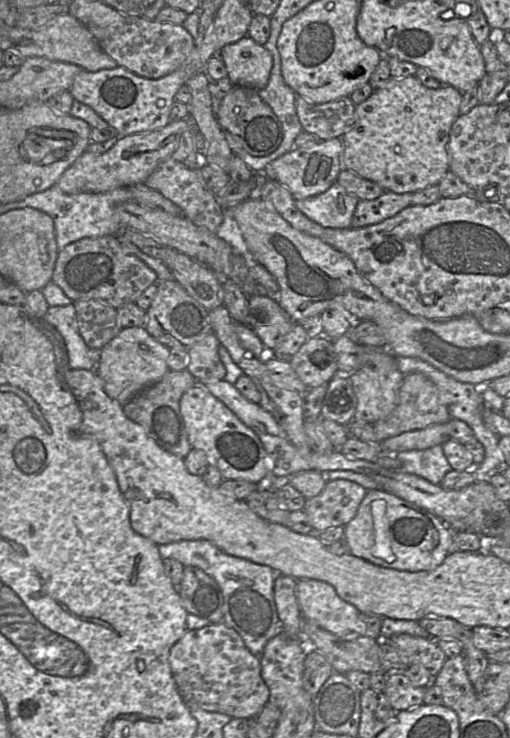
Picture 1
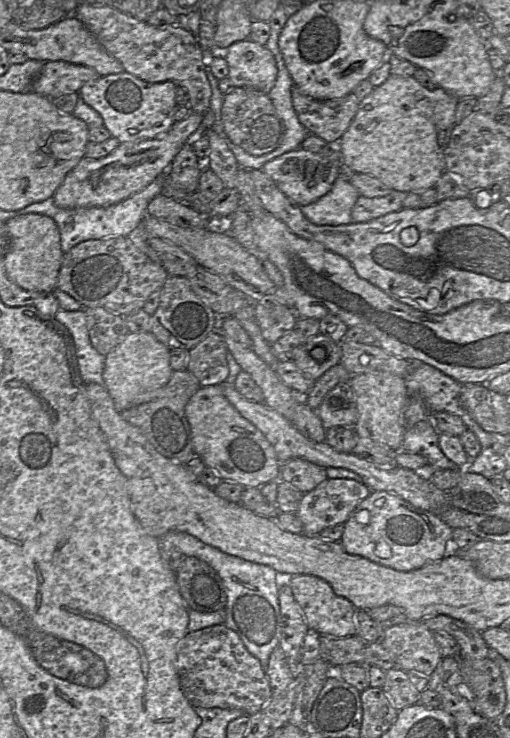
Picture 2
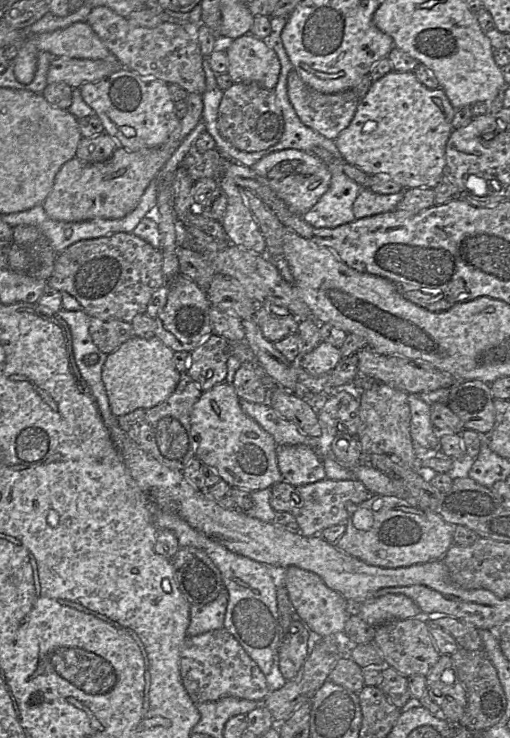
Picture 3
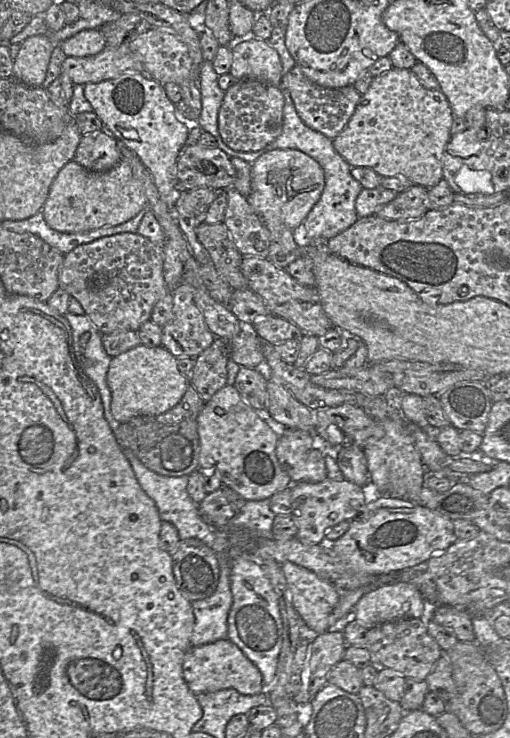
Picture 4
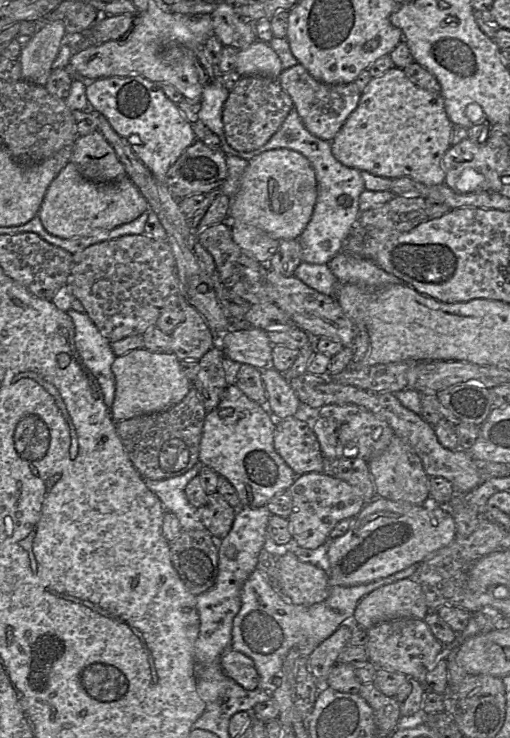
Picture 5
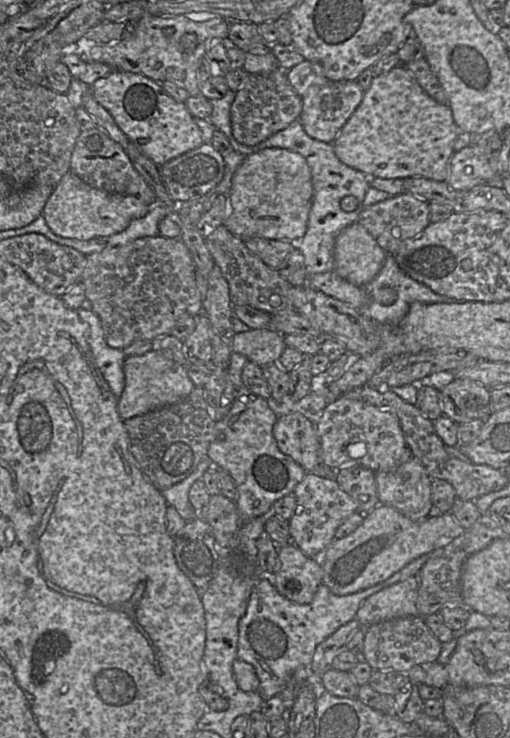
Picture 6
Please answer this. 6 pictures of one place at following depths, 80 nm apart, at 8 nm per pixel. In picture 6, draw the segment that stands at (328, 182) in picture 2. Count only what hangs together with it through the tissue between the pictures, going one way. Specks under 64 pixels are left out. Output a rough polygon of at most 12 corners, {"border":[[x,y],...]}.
{"border":[[301,154],[245,156],[223,224],[251,237],[298,241],[312,174]]}

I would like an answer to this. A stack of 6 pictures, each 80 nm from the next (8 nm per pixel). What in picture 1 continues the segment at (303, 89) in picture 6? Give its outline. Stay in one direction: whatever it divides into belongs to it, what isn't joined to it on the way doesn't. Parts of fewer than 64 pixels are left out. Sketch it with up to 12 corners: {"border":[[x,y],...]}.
{"border":[[296,96],[303,131],[342,138],[354,118],[350,96],[314,104]]}

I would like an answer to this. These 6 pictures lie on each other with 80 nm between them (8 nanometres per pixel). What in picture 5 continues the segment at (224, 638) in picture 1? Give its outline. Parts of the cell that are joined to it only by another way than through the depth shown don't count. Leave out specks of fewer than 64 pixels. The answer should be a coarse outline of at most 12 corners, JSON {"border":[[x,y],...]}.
{"border":[[229,648],[221,656],[224,673],[245,690],[259,686],[254,662]]}

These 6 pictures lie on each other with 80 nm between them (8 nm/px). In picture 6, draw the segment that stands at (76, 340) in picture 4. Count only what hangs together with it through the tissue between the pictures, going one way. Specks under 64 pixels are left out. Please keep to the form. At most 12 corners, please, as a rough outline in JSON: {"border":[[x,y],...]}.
{"border":[[76,309],[88,324],[88,343],[94,363],[113,394],[125,388],[126,354],[110,347],[98,315]]}

